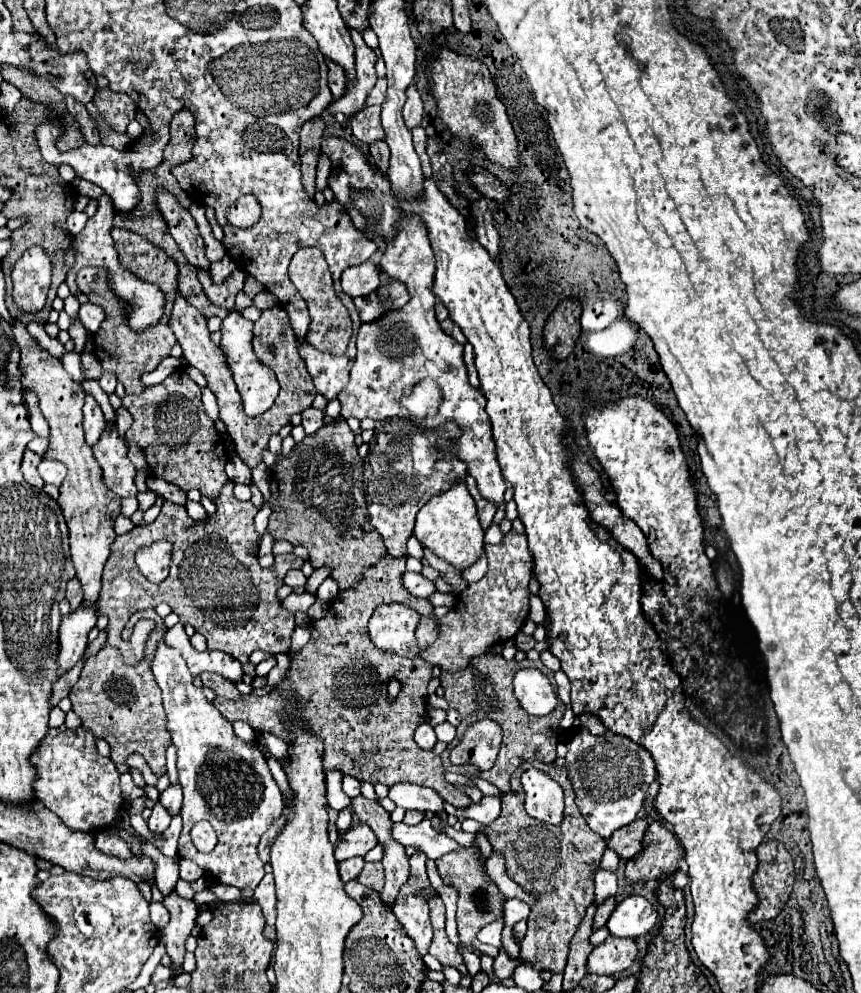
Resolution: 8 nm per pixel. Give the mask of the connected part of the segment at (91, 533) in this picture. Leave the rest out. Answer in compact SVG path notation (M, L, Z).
M15 322L13 336L21 348L21 370L23 370L23 384L25 390L35 390L39 396L39 408L49 422L51 438L49 438L49 460L63 462L67 466L67 476L63 484L59 486L59 506L63 510L65 522L69 526L69 546L71 546L71 560L77 572L77 580L83 588L83 604L91 606L99 598L101 592L101 572L109 558L109 546L115 540L113 520L117 514L121 514L121 498L107 488L103 482L101 466L95 462L95 456L91 448L85 444L83 438L83 402L85 392L79 384L71 380L71 376L65 372L63 364L57 362L57 358L51 358L45 350L37 346L33 338L29 338L27 328L21 322Z

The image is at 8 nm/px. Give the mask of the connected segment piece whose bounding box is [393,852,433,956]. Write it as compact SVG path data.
M417 852L411 856L411 878L407 886L399 892L399 898L395 902L395 916L401 922L407 936L413 940L417 952L421 956L427 954L433 938L431 920L429 920L429 906L427 900L419 896L419 892L429 888L429 878L425 874L425 862L427 856L423 852Z

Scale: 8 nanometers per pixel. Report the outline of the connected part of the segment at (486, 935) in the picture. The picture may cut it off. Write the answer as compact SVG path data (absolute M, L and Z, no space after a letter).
M499 916L497 920L493 920L491 924L487 924L479 934L477 938L483 942L483 944L491 944L491 946L497 946L501 948L501 932L505 928L505 918Z

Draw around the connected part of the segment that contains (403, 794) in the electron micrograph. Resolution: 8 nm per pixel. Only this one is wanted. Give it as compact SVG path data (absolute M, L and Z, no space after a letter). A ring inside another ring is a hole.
M393 784L389 788L389 798L401 806L403 810L431 810L431 812L439 812L443 808L443 800L439 798L439 794L435 794L435 790L419 786L419 784Z

